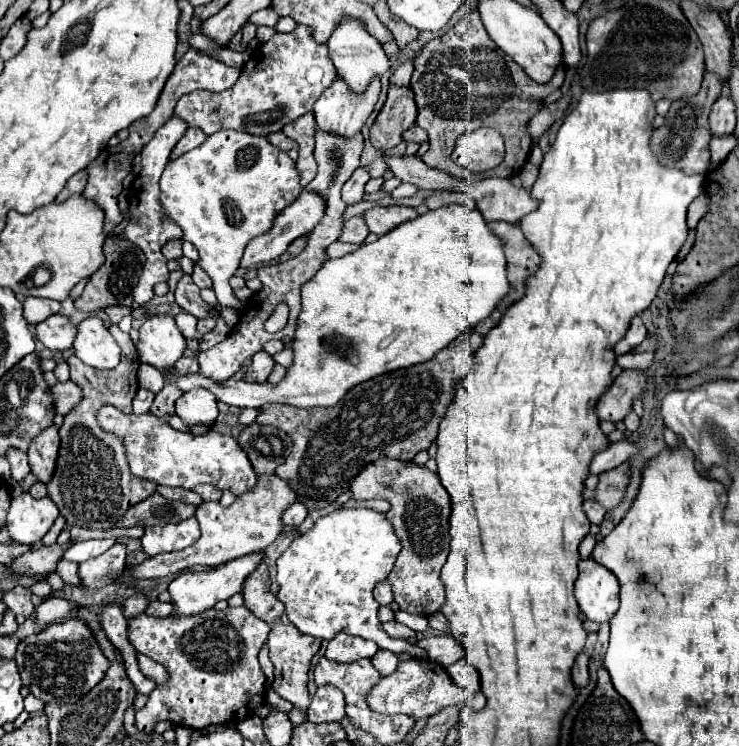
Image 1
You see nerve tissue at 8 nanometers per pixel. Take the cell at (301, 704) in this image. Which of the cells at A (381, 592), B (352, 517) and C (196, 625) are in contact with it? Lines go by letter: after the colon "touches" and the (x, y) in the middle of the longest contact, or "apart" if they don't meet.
A: apart
B: touches (304, 632)
C: touches (269, 632)

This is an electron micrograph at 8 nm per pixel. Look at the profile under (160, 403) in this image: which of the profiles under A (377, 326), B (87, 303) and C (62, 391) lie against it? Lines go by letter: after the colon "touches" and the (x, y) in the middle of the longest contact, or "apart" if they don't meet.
A: touches (177, 386)
B: apart
C: apart

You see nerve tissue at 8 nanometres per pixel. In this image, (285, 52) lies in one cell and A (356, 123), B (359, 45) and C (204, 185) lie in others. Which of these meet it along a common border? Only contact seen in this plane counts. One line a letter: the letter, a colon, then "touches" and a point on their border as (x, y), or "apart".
A: touches (321, 93)
B: touches (330, 61)
C: touches (238, 130)

